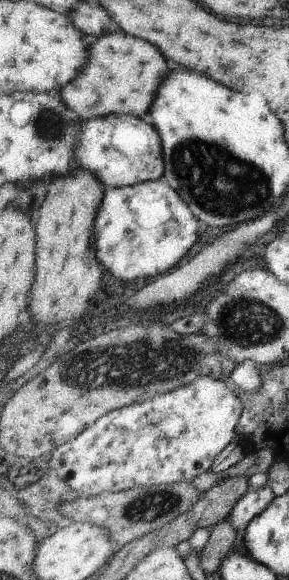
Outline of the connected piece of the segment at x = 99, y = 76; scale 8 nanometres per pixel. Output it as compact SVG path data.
M118 29L108 32L91 44L89 66L81 78L62 89L61 95L70 110L82 122L110 115L145 117L153 110L163 83L173 72L165 52L143 37L128 35Z

